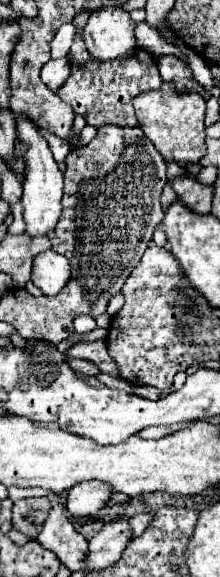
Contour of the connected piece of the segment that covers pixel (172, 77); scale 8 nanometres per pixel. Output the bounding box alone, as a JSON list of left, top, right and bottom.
[159,56,201,92]

